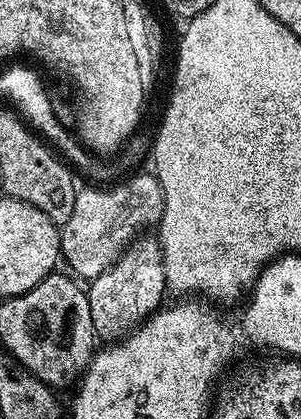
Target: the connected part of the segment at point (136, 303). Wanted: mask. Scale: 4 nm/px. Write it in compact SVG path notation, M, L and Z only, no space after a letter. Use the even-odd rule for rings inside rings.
M155 240L142 242L137 242L135 246L129 248L124 256L120 257L106 272L91 278L89 285L92 286L87 286L86 292L90 303L92 330L96 332L97 338L116 337L119 333L124 333L123 335L135 333L141 325L148 321L165 304L164 257L160 254L160 246Z

